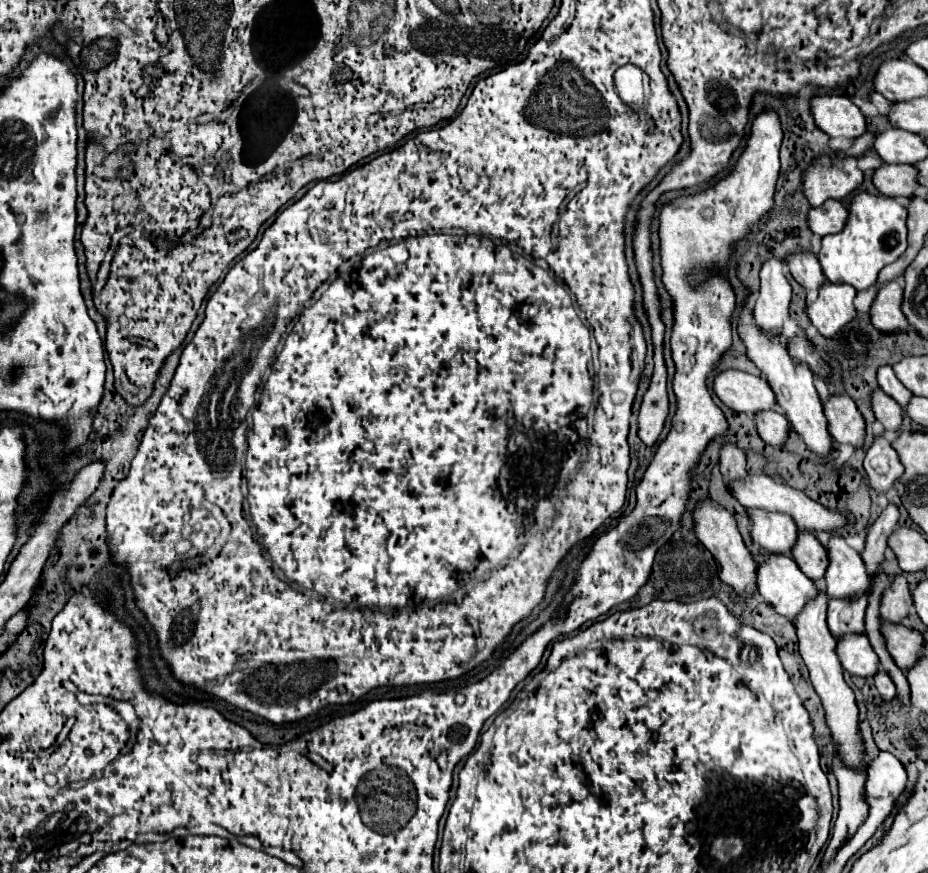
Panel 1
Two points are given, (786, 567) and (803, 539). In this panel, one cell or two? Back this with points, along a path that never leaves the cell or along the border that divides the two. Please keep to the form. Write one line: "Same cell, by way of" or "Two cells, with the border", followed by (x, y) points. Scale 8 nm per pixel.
Two cells, with the border (791, 555), (796, 564), (804, 571), (804, 574), (807, 574), (810, 580), (820, 584)

